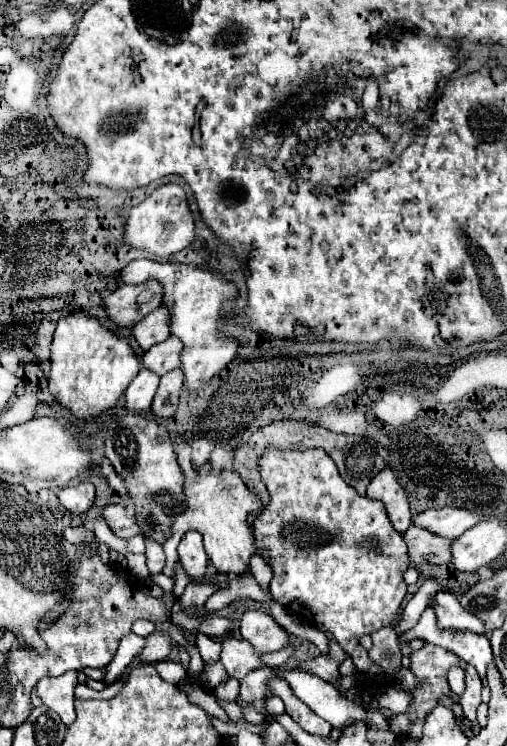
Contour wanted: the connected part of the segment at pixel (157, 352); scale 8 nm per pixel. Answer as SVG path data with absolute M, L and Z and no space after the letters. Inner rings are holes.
M171 334L165 342L159 342L157 346L153 346L145 352L143 366L151 368L159 376L163 376L169 370L181 366L181 350L183 350L181 340Z

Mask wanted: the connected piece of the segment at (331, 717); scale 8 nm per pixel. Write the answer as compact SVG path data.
M291 670L291 672L279 672L279 678L285 678L293 688L295 696L299 696L315 714L327 720L333 728L341 728L347 720L363 720L367 726L369 718L365 708L361 708L347 696L339 694L335 686L321 680L319 676Z

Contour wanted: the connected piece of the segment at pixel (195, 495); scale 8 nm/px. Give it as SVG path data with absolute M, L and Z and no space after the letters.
M205 464L199 470L195 470L193 476L185 476L183 494L185 494L185 500L177 500L165 492L153 496L153 500L159 506L163 506L171 518L171 538L163 546L165 556L167 556L167 564L163 568L163 574L173 576L173 568L177 562L177 544L189 528L199 530L203 534L207 556L219 572L243 574L247 570L249 558L257 552L257 548L253 546L255 540L253 540L253 530L247 522L247 516L249 516L249 512L261 508L259 496L255 496L243 484L241 476L235 470L223 468L219 474L213 474L211 464Z

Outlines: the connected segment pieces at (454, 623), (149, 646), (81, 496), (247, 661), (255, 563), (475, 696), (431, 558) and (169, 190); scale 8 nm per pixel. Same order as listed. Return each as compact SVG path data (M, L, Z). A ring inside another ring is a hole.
M437 592L433 596L433 600L437 602L435 606L435 614L437 614L437 624L441 624L441 628L453 628L453 630L469 630L475 634L487 634L485 622L479 620L475 614L467 612L457 596L449 594L449 592Z
M153 632L151 636L147 636L147 644L145 644L145 648L141 650L141 654L137 658L141 658L141 662L155 664L155 662L165 660L169 650L171 650L169 636L161 634L161 632Z
M75 482L57 494L59 502L73 514L87 512L95 500L95 488L91 482Z
M227 638L227 640L223 642L221 662L223 662L223 666L227 668L227 674L229 674L231 678L243 680L249 672L265 666L263 656L265 656L265 654L257 652L247 640Z
M253 556L251 558L251 572L253 572L253 576L257 578L257 582L261 586L267 586L271 582L271 576L273 576L271 568L269 568L269 564L261 562L261 556Z
M471 664L465 666L465 692L459 696L459 706L471 722L475 722L477 706L481 704L481 678Z
M411 526L405 532L405 542L409 546L411 564L419 564L421 560L429 564L449 564L451 562L451 546L453 538L443 538L439 534L429 532L427 528Z
M165 184L153 190L139 206L135 206L125 224L125 242L135 248L145 248L157 256L169 258L171 254L183 250L195 238L195 220L189 212L187 194L179 184Z

